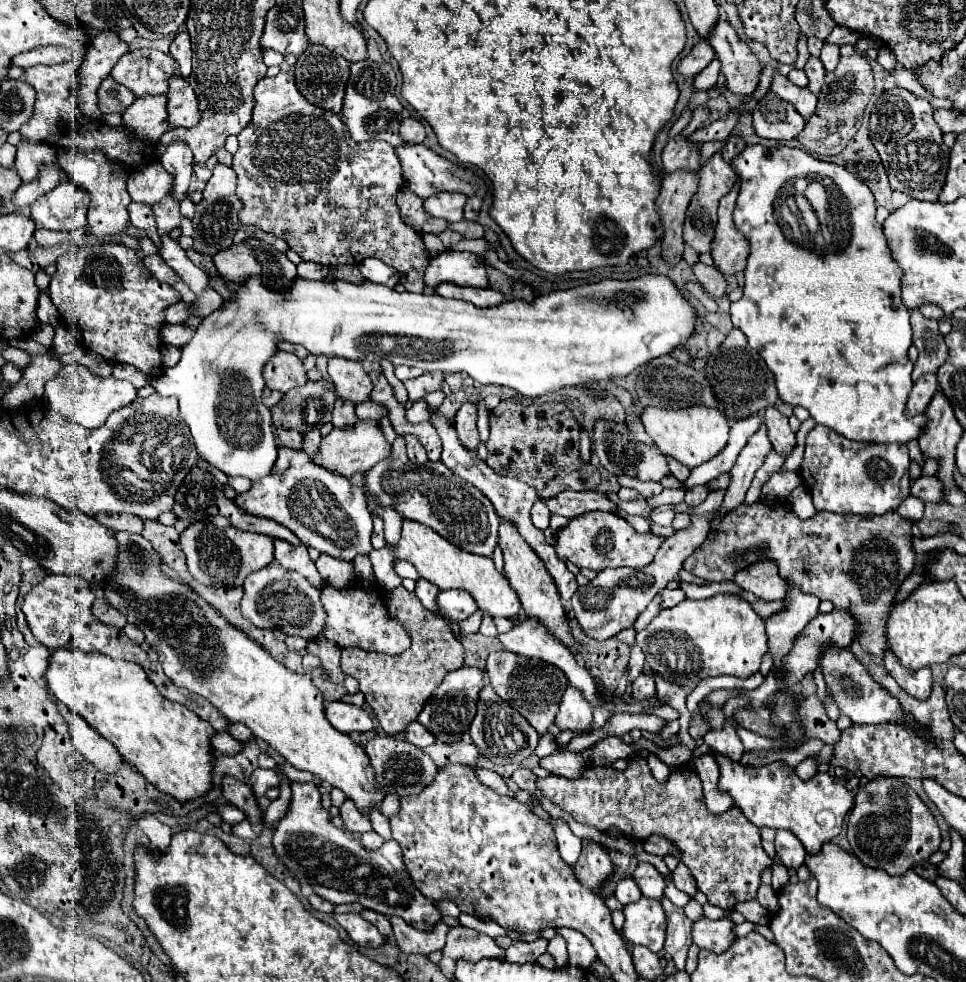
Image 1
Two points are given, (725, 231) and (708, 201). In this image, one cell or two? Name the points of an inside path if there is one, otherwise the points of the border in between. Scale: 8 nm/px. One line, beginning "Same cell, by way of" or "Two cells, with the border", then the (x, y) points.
Two cells, with the border (710, 254), (712, 243), (715, 239), (718, 207), (721, 198), (724, 198), (731, 191), (738, 179)

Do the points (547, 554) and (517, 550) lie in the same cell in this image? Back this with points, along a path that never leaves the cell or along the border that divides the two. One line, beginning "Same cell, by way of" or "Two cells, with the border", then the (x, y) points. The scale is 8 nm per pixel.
Two cells, with the border (518, 531), (519, 534), (522, 534), (524, 541), (527, 541), (529, 546), (539, 555), (539, 558), (544, 562), (547, 572), (551, 574)

